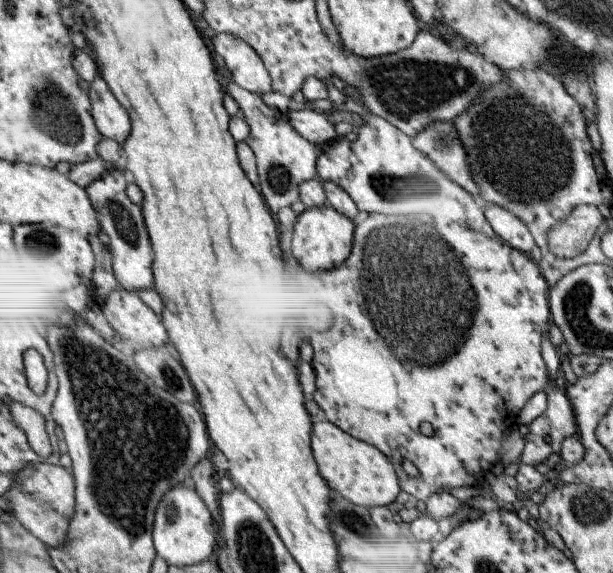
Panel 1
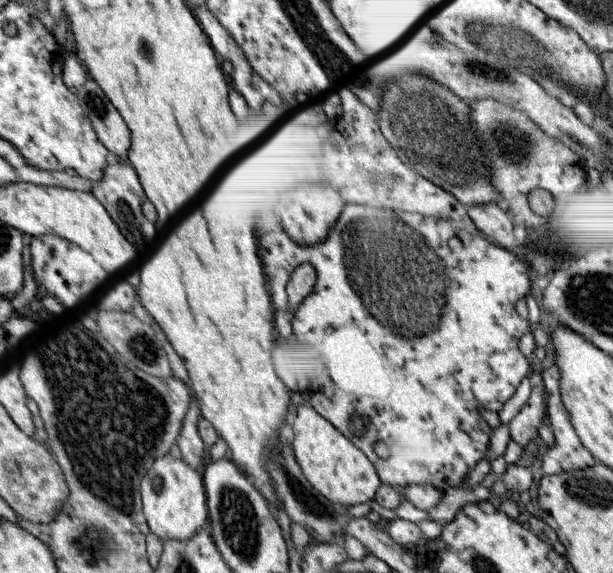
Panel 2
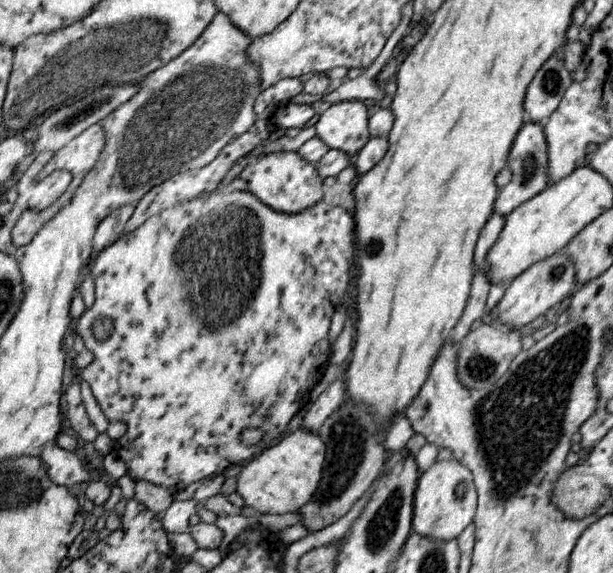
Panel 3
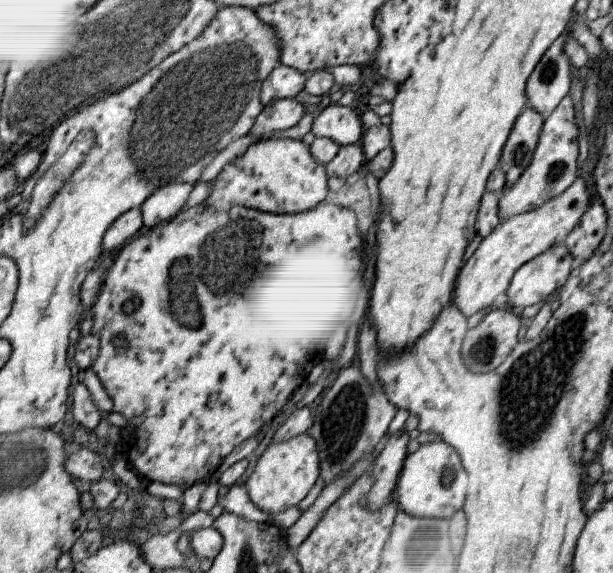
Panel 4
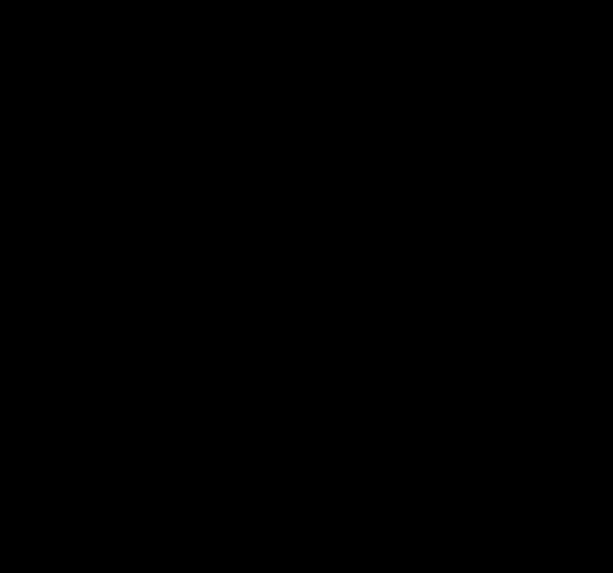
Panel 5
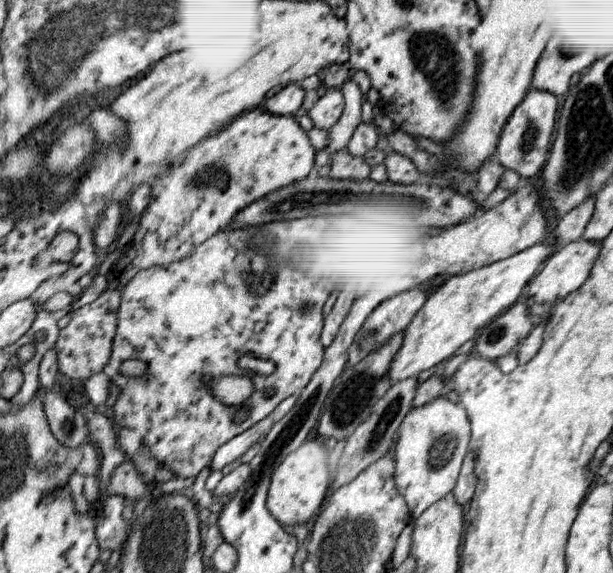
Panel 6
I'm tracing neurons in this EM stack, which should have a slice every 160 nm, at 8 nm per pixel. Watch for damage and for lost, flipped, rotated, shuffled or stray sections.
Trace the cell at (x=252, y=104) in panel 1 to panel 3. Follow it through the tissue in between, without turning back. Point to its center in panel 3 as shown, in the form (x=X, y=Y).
(x=341, y=125)

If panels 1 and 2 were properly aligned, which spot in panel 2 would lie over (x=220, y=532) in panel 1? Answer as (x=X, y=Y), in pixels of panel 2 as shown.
(x=212, y=520)

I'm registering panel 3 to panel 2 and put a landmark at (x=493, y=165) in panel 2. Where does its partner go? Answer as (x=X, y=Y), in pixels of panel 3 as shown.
(x=108, y=168)

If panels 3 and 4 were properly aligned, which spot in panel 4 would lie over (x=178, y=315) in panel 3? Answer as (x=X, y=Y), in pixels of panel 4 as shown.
(x=182, y=307)

